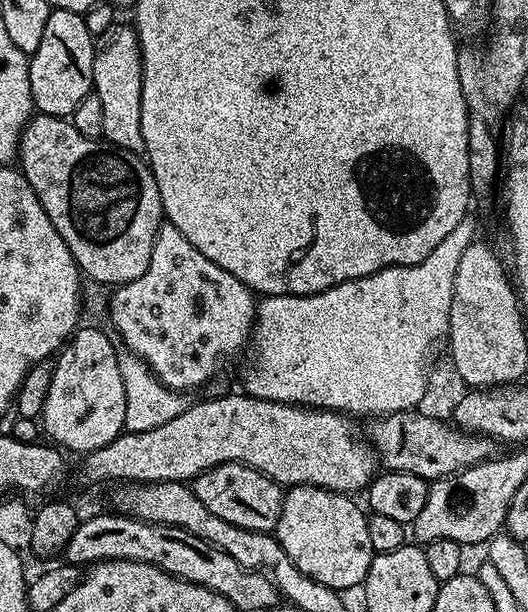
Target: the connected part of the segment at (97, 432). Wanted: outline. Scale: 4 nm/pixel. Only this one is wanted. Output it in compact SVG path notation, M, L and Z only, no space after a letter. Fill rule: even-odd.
M81 326L65 342L62 350L55 356L50 389L46 393L42 424L51 442L57 448L68 451L88 451L94 453L110 441L114 441L124 431L126 421L126 389L122 389L122 373L118 369L118 347L108 340L104 331L96 327Z

